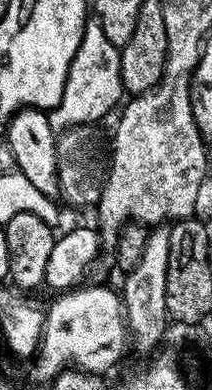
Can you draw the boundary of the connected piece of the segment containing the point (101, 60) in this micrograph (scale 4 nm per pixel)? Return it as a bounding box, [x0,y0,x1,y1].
[48,43,125,131]

